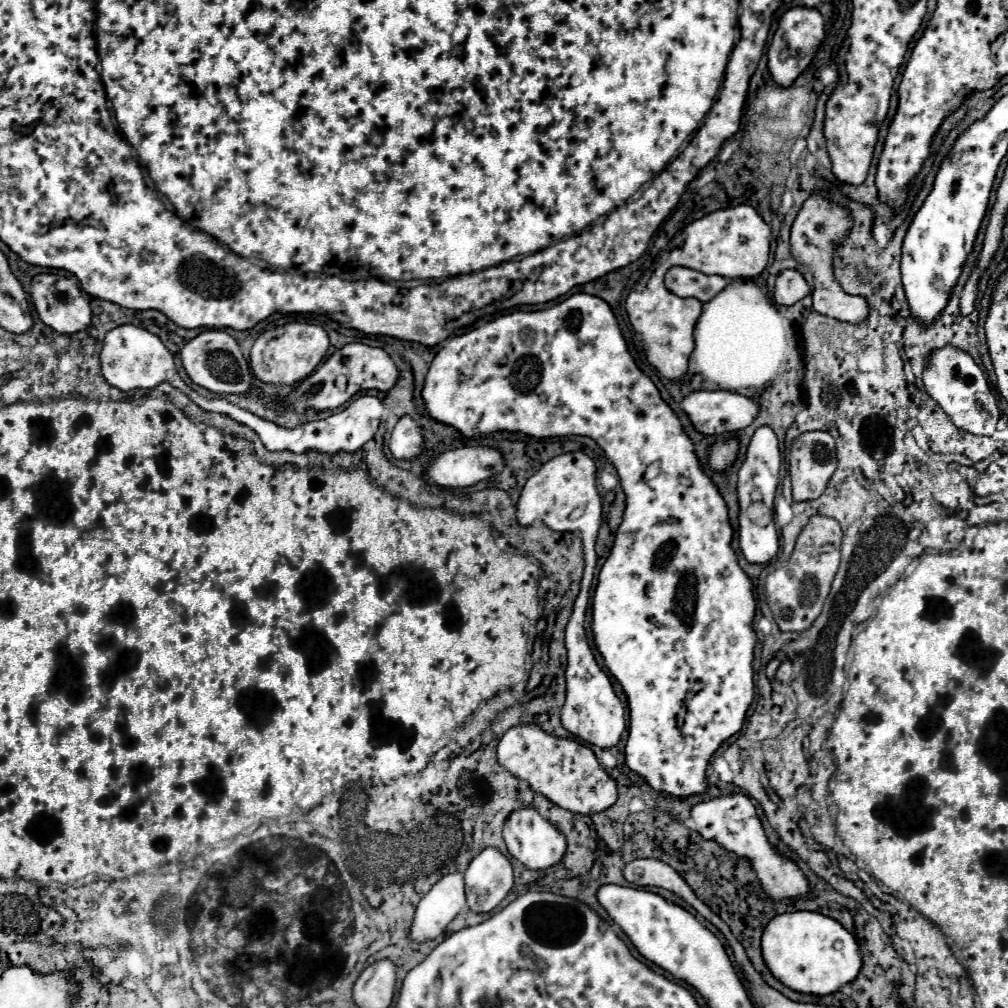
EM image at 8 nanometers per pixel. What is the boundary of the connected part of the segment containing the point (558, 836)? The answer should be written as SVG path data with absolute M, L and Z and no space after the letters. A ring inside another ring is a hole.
M520 809L508 817L504 825L504 841L506 841L508 853L514 859L518 859L526 869L532 869L532 871L548 869L560 863L566 853L566 839L562 837L562 833L552 823L542 819L534 809Z

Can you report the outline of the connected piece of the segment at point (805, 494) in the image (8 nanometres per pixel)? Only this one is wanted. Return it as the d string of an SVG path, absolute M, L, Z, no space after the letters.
M806 431L798 435L790 447L790 479L794 501L818 499L836 469L836 445L828 431Z

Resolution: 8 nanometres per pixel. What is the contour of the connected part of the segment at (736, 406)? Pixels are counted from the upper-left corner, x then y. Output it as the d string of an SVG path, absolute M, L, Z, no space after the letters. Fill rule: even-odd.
M692 391L690 395L686 395L682 399L680 407L688 415L694 429L698 433L708 433L708 435L722 435L722 433L740 431L740 429L748 427L758 413L758 407L752 399L738 395L738 393L730 393L730 391Z

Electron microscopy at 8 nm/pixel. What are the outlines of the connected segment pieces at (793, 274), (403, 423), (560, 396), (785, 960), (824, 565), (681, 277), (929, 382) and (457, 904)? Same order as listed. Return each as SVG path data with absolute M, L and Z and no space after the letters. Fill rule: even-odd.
M786 269L776 277L774 285L774 301L778 305L794 305L802 297L810 293L808 283L804 281L802 273L796 269Z
M402 417L396 423L388 447L396 459L410 459L422 451L422 435L412 417Z
M574 293L568 299L560 301L558 305L542 311L516 311L510 315L502 315L478 329L472 329L464 335L452 337L444 343L444 347L436 353L422 387L422 399L426 403L426 411L438 423L450 425L460 431L464 437L486 435L494 431L510 431L510 433L524 433L530 437L546 439L546 437L568 437L568 435L586 435L592 437L604 451L604 455L612 461L618 471L620 485L626 495L626 509L624 519L616 531L614 545L610 549L608 559L604 561L598 573L598 585L592 597L592 635L596 649L606 661L608 671L620 683L622 691L628 699L630 709L630 735L626 743L626 765L632 773L638 773L642 781L646 781L656 793L668 795L672 799L688 799L692 795L702 795L708 791L708 765L712 755L720 749L720 745L742 729L746 711L754 699L754 681L752 681L752 659L754 659L754 645L756 633L752 629L754 617L754 595L752 595L752 581L746 573L738 567L736 555L730 547L732 541L732 527L728 523L728 507L714 487L714 483L704 475L698 457L694 455L692 441L684 433L678 417L674 411L662 401L656 385L636 367L634 359L628 353L626 341L620 333L618 321L606 301L588 293Z
M810 911L774 917L762 935L762 957L778 981L794 991L810 995L830 995L840 991L856 979L862 967L856 939L838 921Z
M816 513L814 517L810 517L806 527L798 535L788 563L766 577L766 601L780 631L802 633L820 615L824 599L830 593L832 579L838 571L840 539L842 539L842 529L838 521Z
M674 267L666 273L664 285L678 297L696 297L706 303L726 287L726 279L718 275L704 275L694 269Z
M952 345L936 349L930 355L928 365L924 369L924 387L958 429L974 435L994 435L1000 417L998 403L988 387L984 371L976 365L976 361L968 353Z
M462 873L444 875L428 895L418 903L408 937L414 943L426 943L442 935L448 923L466 907Z

